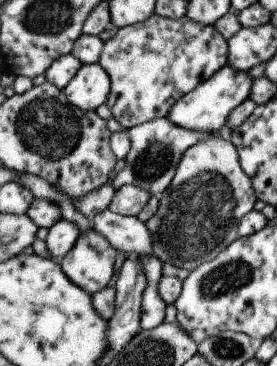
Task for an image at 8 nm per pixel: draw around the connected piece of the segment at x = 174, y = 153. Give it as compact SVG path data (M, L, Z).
M166 117L134 125L127 129L129 149L123 158L124 166L110 179L110 184L115 189L122 185L134 185L148 191L150 195L158 196L170 184L183 152L198 141L204 141L214 134L217 133L188 130L172 124Z

